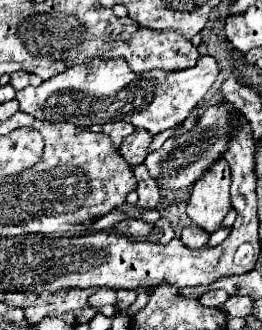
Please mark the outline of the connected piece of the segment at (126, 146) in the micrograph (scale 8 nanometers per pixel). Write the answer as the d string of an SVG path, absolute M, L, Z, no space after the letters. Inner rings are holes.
M135 127L135 131L121 143L119 153L129 165L139 165L147 157L151 141L153 141L153 135L149 135L149 131L139 131Z

